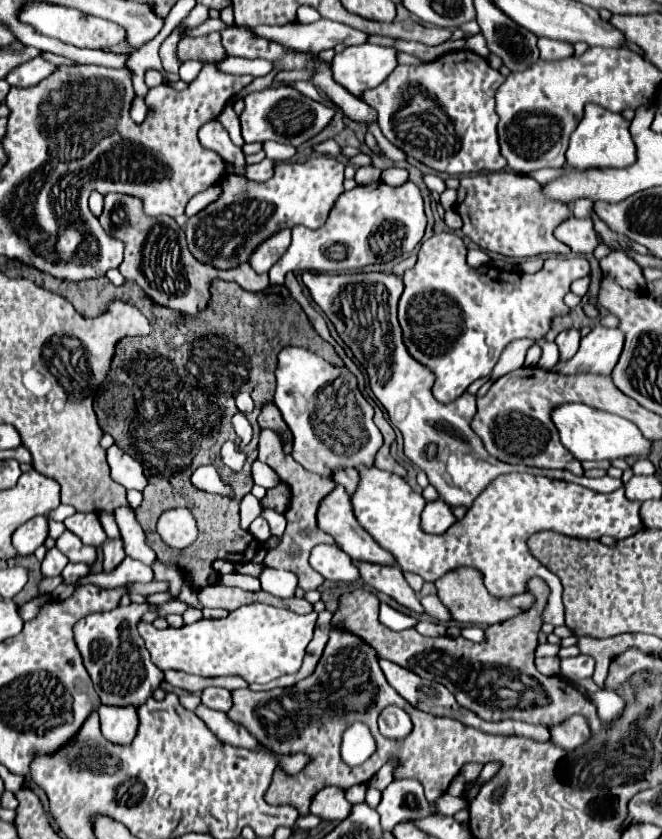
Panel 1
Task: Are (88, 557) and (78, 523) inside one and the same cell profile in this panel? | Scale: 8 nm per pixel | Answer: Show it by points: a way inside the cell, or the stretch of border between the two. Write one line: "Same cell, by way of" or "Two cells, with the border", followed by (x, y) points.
Two cells, with the border (67, 529), (75, 534), (75, 536), (78, 536), (83, 544), (96, 547)

